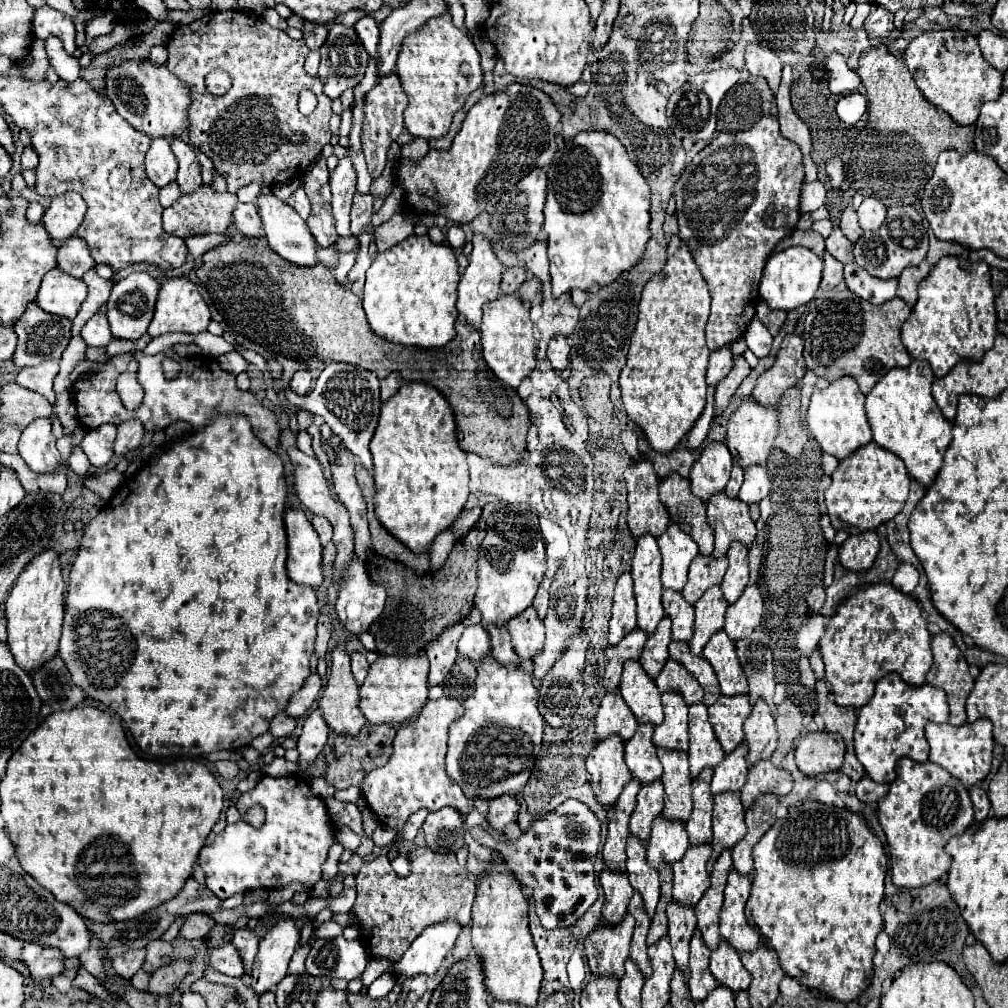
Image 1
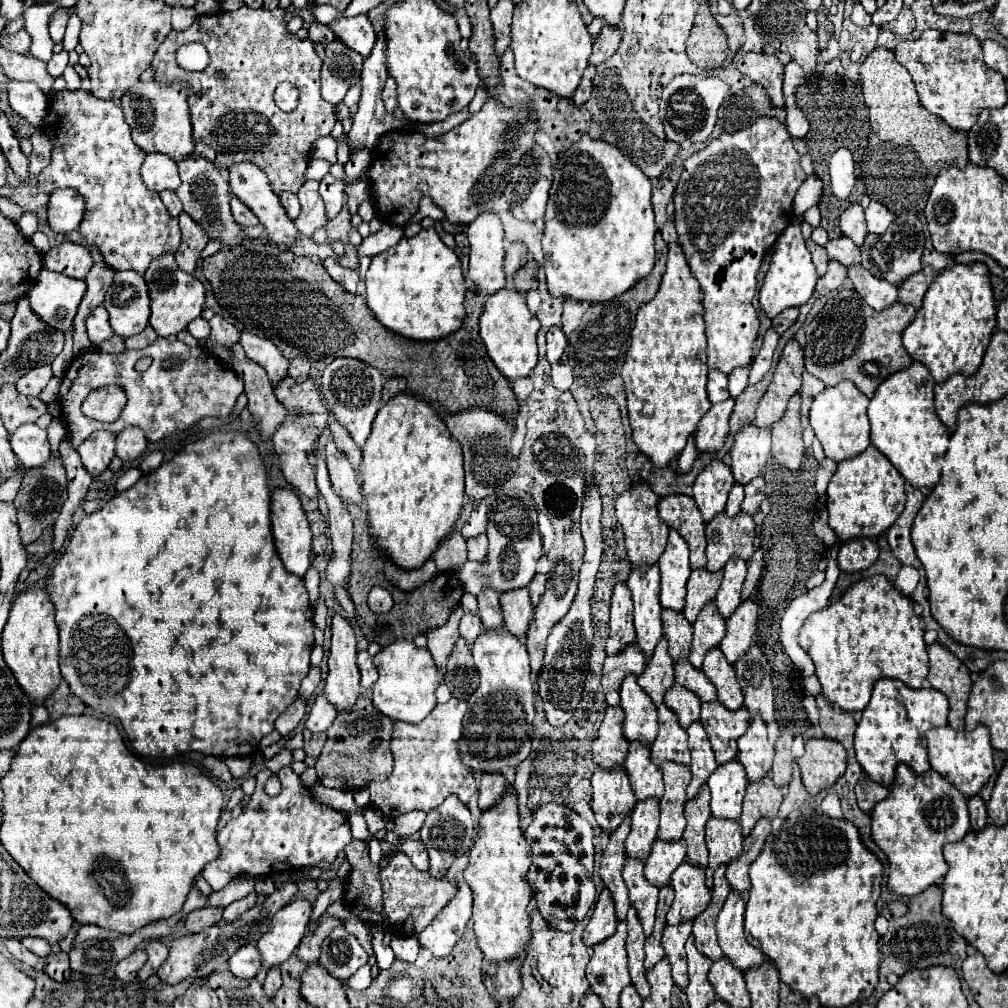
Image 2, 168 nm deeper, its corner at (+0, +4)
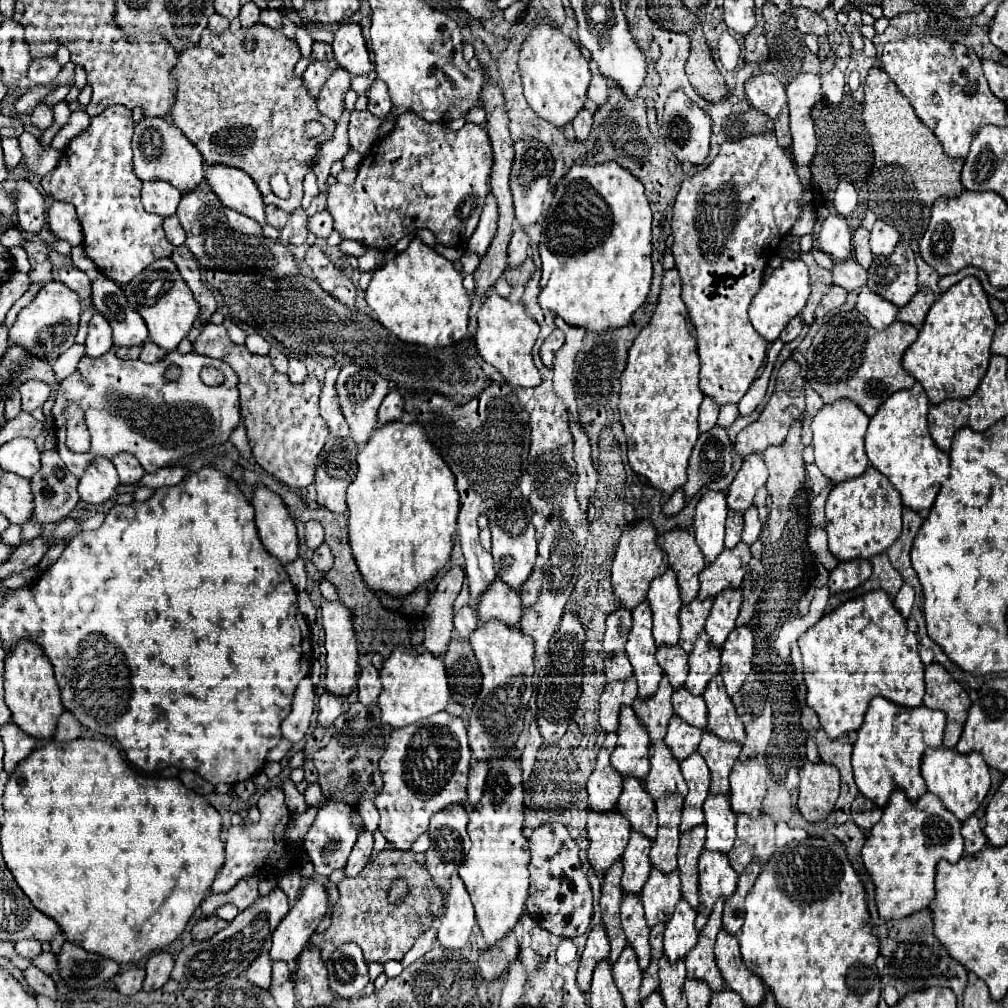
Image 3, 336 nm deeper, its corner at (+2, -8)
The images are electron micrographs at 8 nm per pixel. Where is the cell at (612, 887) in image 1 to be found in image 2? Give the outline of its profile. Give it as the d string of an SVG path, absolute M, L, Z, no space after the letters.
M604 887L598 897L592 919L584 931L584 943L592 947L594 943L608 939L616 931L616 925L618 925L618 917L614 909L614 899L612 899L612 893L608 893L608 889Z

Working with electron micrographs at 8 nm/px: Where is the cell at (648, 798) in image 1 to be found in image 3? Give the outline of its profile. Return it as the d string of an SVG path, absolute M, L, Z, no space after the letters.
M632 833L628 847L622 855L622 865L624 865L624 875L622 875L622 891L624 895L634 893L640 895L648 875L650 875L650 845L652 841L646 841L646 837L642 837L642 833Z

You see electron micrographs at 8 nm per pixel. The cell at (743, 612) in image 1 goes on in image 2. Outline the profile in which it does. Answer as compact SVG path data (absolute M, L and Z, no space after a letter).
M746 599L740 603L740 607L726 619L726 635L720 643L722 653L730 663L734 663L738 657L742 657L756 633L758 623L758 609L752 599Z

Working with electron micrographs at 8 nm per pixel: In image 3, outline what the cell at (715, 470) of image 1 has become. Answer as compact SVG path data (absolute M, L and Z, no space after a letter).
M708 491L696 505L694 537L706 563L714 563L724 549L724 521L728 505L720 491Z

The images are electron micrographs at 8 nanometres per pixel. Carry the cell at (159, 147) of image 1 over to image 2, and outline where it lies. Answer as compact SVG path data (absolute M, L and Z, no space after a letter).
M148 153L142 163L142 179L148 189L160 193L164 189L174 191L180 185L176 161L164 153Z

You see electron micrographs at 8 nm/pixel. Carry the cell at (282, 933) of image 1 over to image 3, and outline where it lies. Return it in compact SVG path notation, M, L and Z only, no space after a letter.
M308 881L298 901L272 935L270 957L276 961L294 961L312 933L328 913L328 893L324 881Z

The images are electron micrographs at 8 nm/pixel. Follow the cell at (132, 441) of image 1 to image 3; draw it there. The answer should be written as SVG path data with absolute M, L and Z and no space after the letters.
M118 453L112 459L112 463L118 469L122 485L136 485L144 477L144 473L146 473L142 469L142 465L138 463L138 459L134 455L130 455L130 453Z

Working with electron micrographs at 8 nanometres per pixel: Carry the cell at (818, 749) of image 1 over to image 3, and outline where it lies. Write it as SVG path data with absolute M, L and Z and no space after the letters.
M822 761L806 763L800 771L798 809L810 823L824 821L836 805L840 795L840 773Z

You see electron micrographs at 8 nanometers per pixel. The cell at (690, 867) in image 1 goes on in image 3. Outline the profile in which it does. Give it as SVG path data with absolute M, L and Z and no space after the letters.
M678 901L672 919L666 923L664 931L664 955L670 963L676 963L688 955L688 951L698 941L698 931L694 927L696 911L686 905L686 901Z

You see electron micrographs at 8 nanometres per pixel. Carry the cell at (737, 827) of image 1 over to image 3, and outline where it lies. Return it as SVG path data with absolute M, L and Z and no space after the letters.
M702 851L700 855L700 907L696 917L698 931L706 925L716 899L728 899L734 895L738 875L730 867L730 861L722 853Z

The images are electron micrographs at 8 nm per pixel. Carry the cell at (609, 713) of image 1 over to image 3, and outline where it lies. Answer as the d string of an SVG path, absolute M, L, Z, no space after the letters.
M608 733L598 753L596 767L588 779L588 807L596 813L610 813L616 809L616 801L622 793L622 777L614 773L610 755L616 747L616 733Z

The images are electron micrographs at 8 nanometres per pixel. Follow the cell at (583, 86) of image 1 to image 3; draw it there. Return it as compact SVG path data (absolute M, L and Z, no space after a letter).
M582 109L578 113L578 117L572 121L572 125L574 125L574 131L576 131L576 139L586 141L588 133L592 129L592 113L588 109Z

